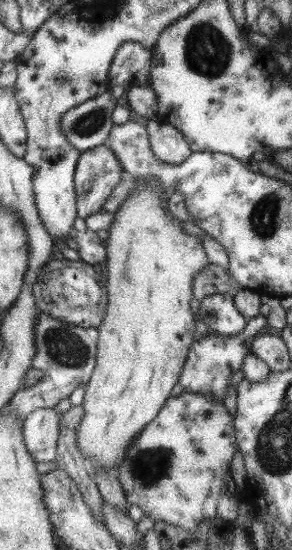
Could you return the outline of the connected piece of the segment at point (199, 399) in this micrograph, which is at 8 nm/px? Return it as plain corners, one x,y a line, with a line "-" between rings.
182,392
177,397
168,398
155,414
155,419
149,421
124,449
123,462
118,463
116,478
128,506
141,508
144,516
153,522
162,521
184,531
192,531
204,519
217,517
233,521
236,516
237,489
229,471
229,463
237,451
233,417
229,416
222,401
211,395

